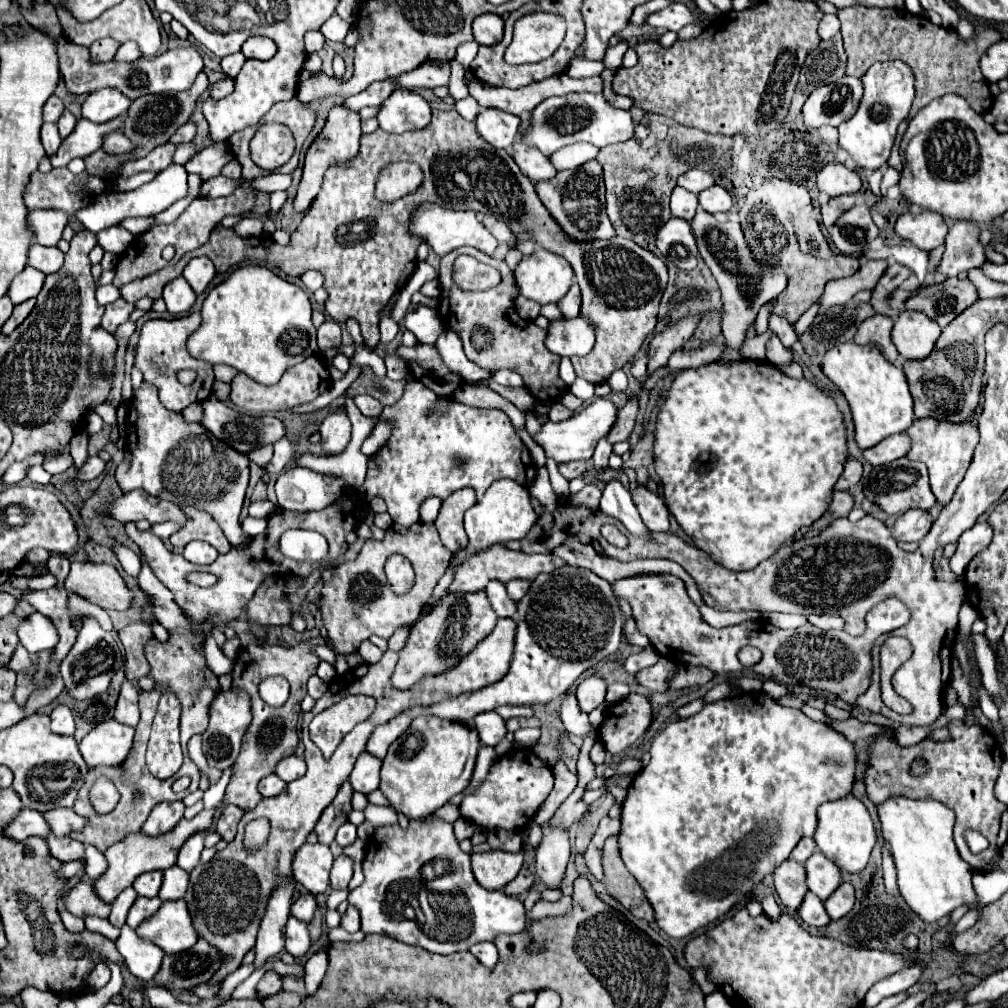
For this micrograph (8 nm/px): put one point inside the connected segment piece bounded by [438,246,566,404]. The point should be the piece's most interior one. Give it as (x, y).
(518, 345)

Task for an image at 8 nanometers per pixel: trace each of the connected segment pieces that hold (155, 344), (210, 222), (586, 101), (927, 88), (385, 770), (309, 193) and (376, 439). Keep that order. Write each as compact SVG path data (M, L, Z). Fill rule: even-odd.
M190 312L188 316L174 320L148 320L140 330L140 340L136 346L134 366L144 374L144 382L154 384L160 392L160 400L168 410L184 410L192 402L202 402L212 392L212 364L196 360L186 350L186 338L200 326L200 312ZM182 368L190 368L196 372L196 380L190 386L184 386L176 380L176 372Z
M238 188L232 196L226 196L226 198L216 198L216 200L206 200L206 198L198 198L194 200L182 214L180 218L176 220L176 224L160 224L160 226L154 226L150 232L144 232L140 236L136 236L132 240L132 244L126 248L126 252L122 254L120 262L118 262L118 270L116 270L116 276L114 276L114 286L120 288L122 284L128 284L130 280L136 280L136 278L142 278L142 276L150 276L158 270L162 270L166 266L166 260L162 260L162 250L168 246L168 244L174 244L176 246L176 256L174 256L174 262L190 252L190 250L196 250L200 246L204 246L208 242L208 234L212 232L212 228L216 228L216 224L220 224L222 218L226 216L238 216L242 212L248 212L254 204L254 190L252 188Z
M568 94L568 96L552 96L544 102L540 102L532 114L530 114L530 126L522 132L522 140L528 146L536 146L544 156L552 156L556 150L576 144L576 142L588 142L598 148L624 142L632 138L634 124L628 114L628 110L612 108L602 94Z
M850 6L838 10L838 18L842 22L842 38L848 54L846 74L860 78L868 66L884 60L902 60L914 70L916 100L912 104L908 120L922 106L928 106L932 100L942 98L944 94L964 96L978 114L984 114L992 108L994 96L990 94L988 82L980 72L980 56L990 44L1002 38L998 36L998 30L974 24L978 36L970 42L962 42L954 30L950 32L942 26L934 26L926 16L914 16L908 10L898 8Z
M482 712L476 716L476 728L468 728L460 722L440 720L436 716L418 716L400 736L402 742L394 742L388 748L380 774L380 790L406 818L424 820L468 786L480 742L484 746L496 746L504 736L506 726L496 712Z
M336 106L336 108L330 110L324 128L320 130L320 134L316 136L316 140L310 144L310 148L306 152L304 168L302 168L302 180L300 180L300 186L298 186L298 194L294 198L294 210L298 214L306 212L312 198L316 198L316 194L320 192L322 178L324 178L324 172L328 170L328 166L330 164L346 166L354 160L356 152L360 152L360 118L358 118L356 112L350 112L342 106Z
M382 420L382 422L378 422L378 424L374 426L372 434L368 436L368 440L362 444L362 452L368 456L368 454L380 450L380 448L386 444L386 440L390 438L392 430L394 430L394 422L390 422L390 420Z

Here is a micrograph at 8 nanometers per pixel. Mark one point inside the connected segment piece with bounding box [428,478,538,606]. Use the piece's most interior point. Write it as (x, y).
(505, 513)

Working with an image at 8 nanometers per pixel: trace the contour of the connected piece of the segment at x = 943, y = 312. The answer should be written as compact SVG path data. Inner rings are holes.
M948 278L940 284L924 284L904 302L904 308L918 310L930 316L944 328L964 308L978 300L978 292L970 280Z

